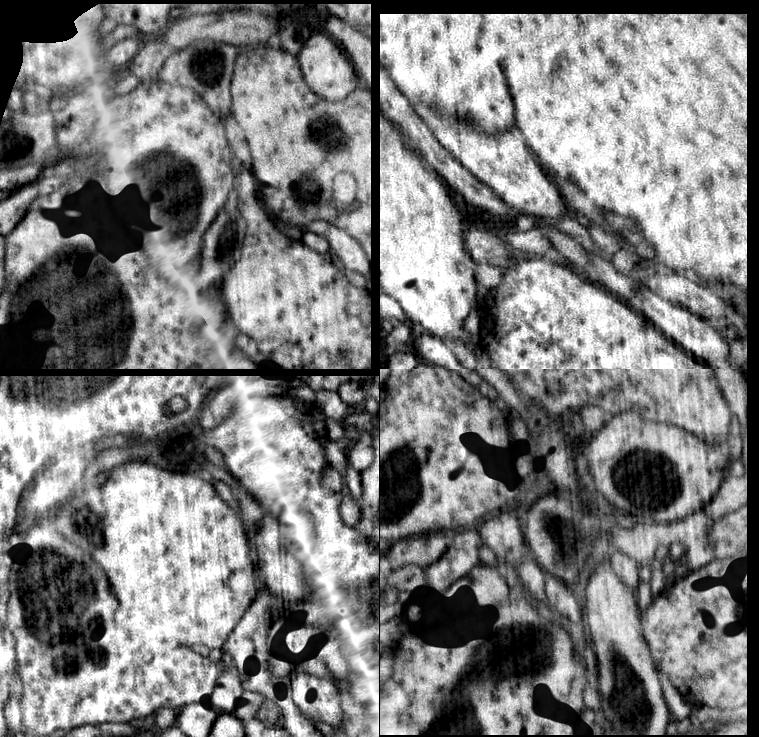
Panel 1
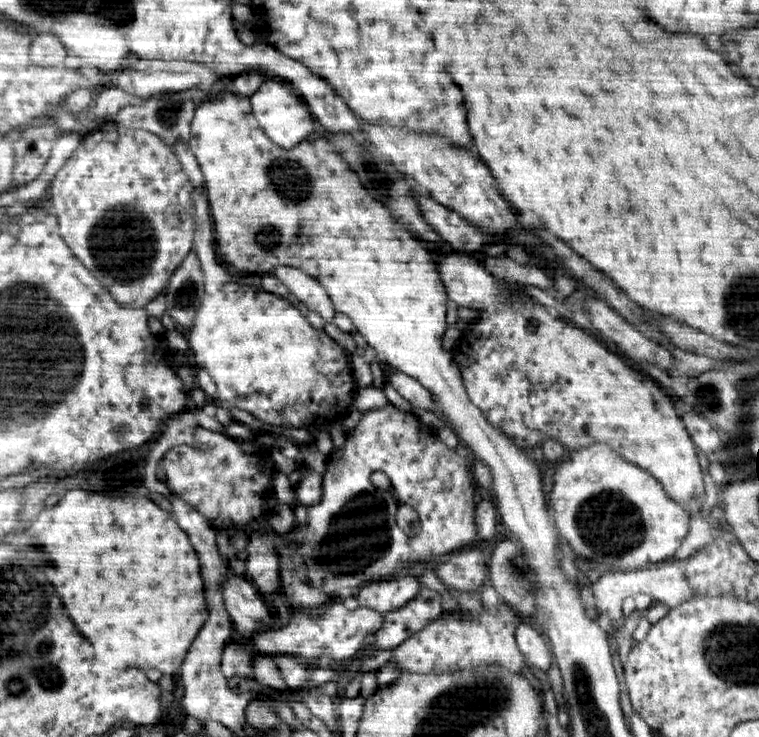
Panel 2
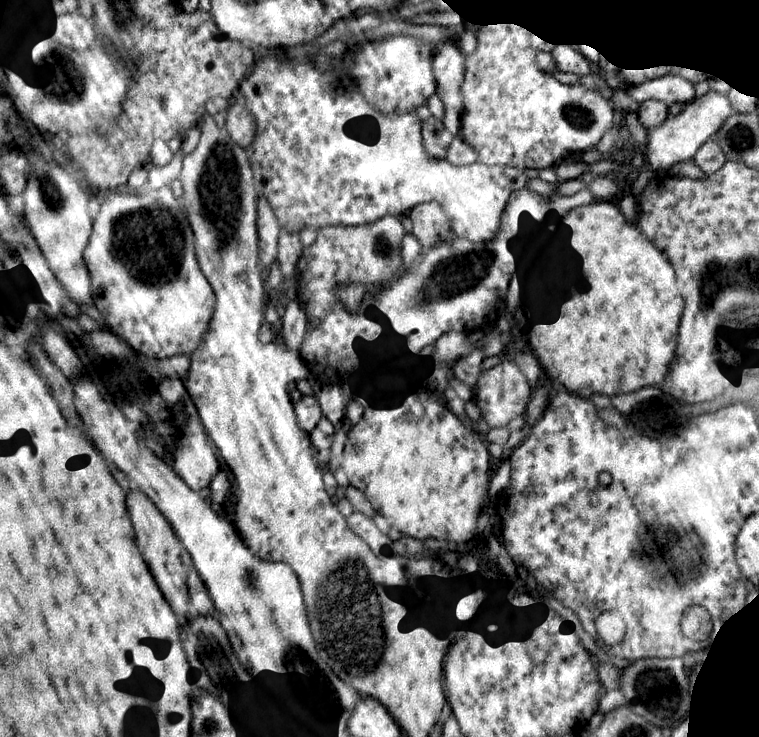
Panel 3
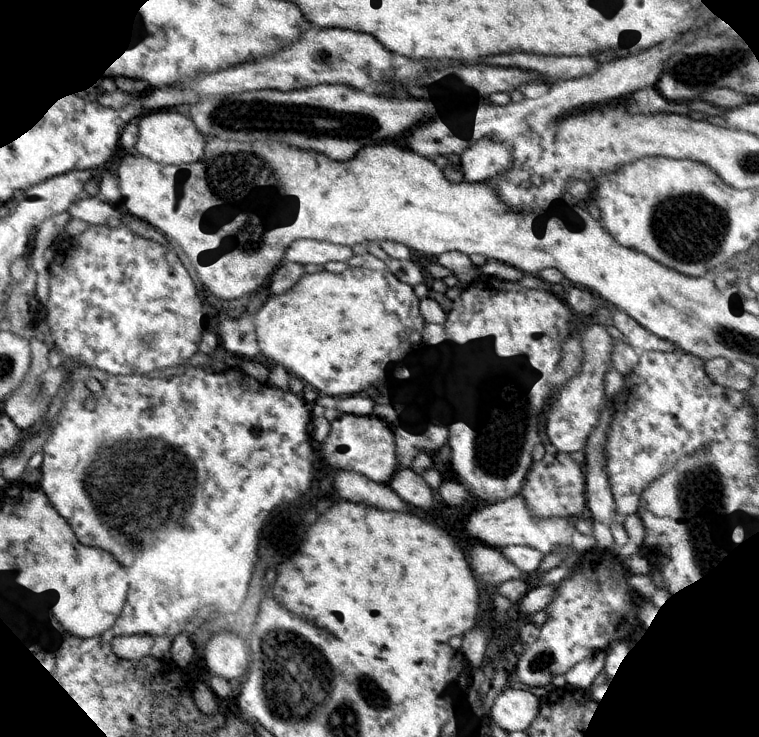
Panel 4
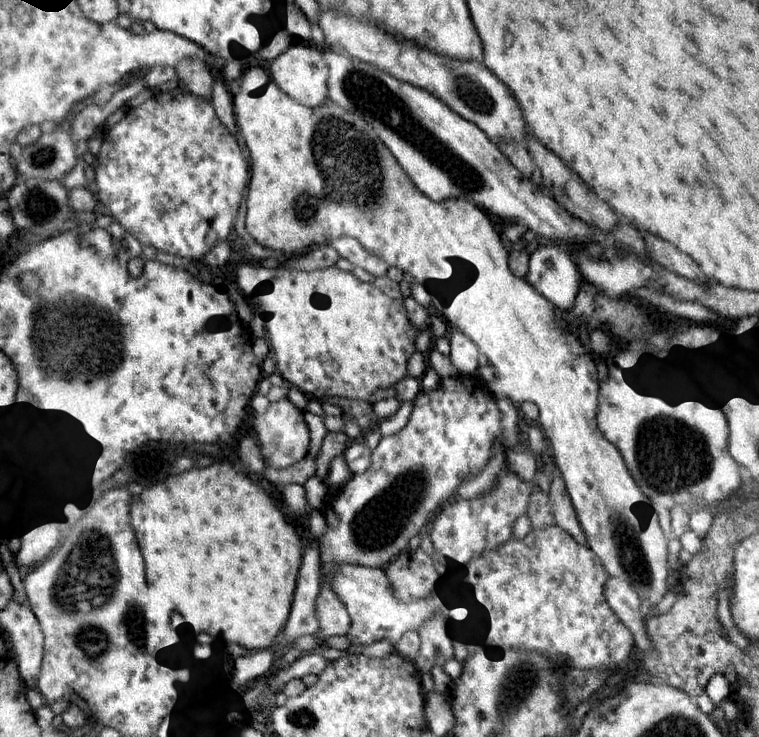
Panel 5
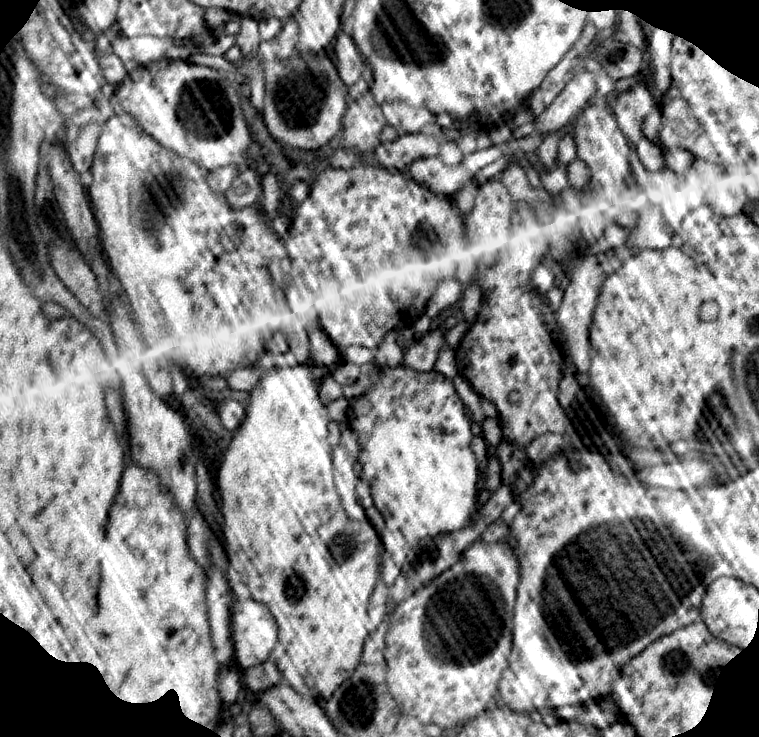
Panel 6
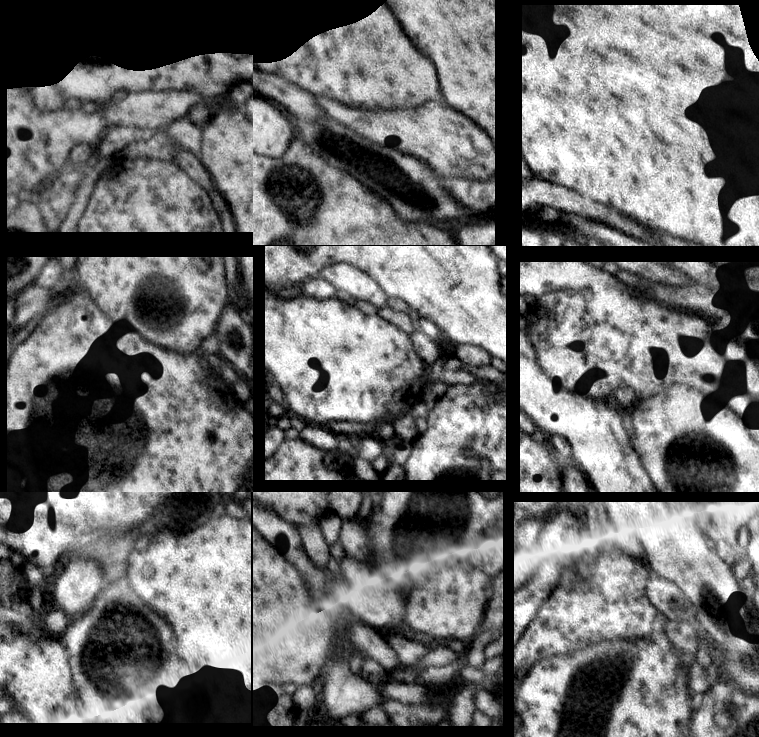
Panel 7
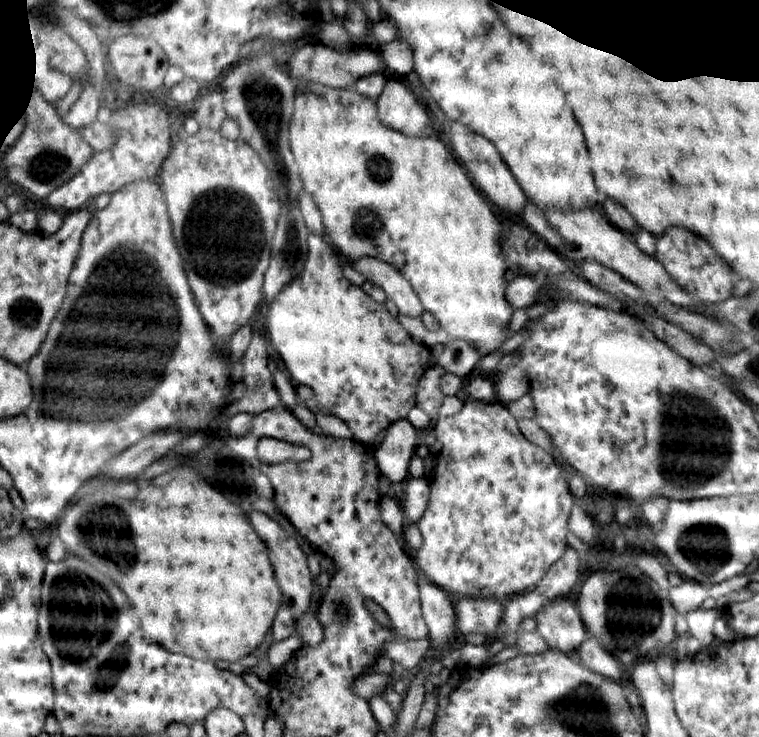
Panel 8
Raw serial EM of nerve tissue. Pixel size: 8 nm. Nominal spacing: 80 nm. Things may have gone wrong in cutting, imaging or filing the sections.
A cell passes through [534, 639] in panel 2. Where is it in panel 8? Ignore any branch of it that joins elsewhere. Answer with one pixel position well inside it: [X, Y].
[592, 653]

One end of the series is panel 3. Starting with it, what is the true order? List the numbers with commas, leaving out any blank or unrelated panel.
3, 5, 4, 7, 2, 1, 6, 8

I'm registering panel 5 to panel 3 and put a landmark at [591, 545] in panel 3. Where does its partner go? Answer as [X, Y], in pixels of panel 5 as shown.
[155, 320]

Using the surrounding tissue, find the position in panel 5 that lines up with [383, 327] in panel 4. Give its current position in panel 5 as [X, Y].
[364, 355]

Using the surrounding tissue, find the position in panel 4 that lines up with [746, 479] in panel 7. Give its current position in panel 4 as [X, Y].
[736, 218]

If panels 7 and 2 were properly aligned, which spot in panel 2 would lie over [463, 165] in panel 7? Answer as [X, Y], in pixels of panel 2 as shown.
[467, 196]

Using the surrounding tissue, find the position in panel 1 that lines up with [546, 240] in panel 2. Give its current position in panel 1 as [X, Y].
[583, 209]

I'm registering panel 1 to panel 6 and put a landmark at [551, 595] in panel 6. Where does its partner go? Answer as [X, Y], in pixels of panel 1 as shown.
[111, 283]

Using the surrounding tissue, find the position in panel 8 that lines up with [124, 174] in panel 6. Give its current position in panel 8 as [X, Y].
[737, 447]

